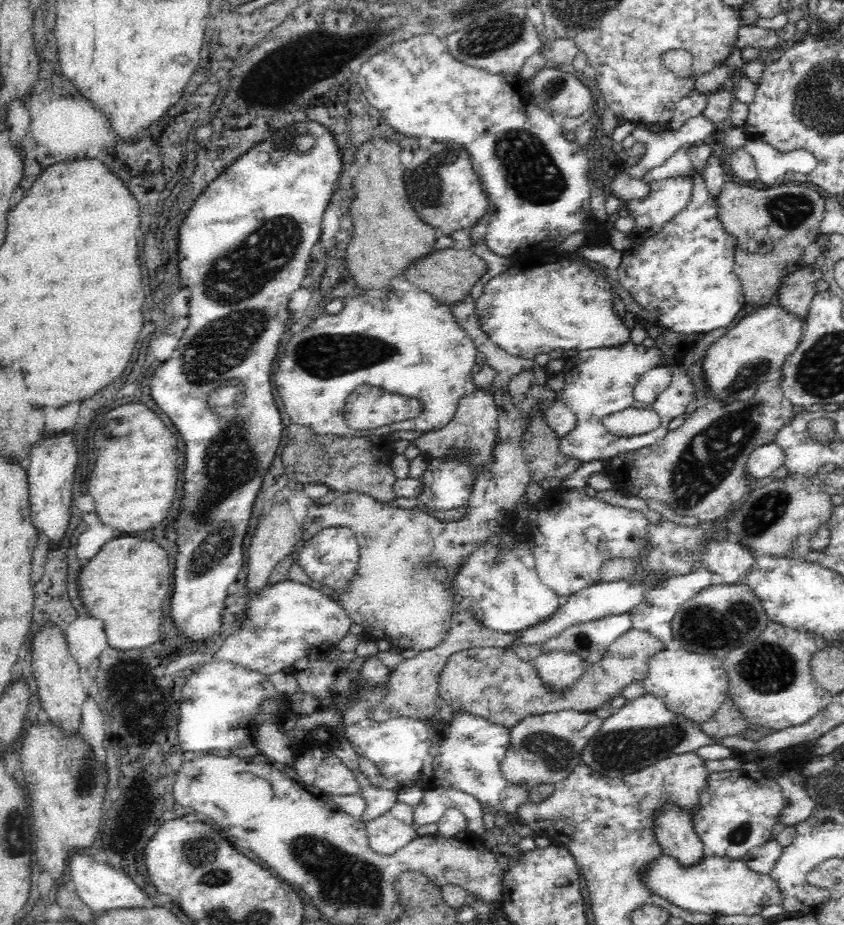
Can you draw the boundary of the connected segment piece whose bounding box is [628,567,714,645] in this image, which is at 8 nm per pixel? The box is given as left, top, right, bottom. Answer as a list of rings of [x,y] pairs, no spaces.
[[[698,567],[694,572],[686,574],[686,576],[678,576],[668,579],[666,584],[646,592],[644,602],[636,608],[632,608],[628,614],[632,617],[632,627],[649,632],[655,636],[663,645],[668,645],[672,641],[671,622],[673,616],[680,608],[681,604],[688,602],[693,596],[696,596],[703,588],[714,584],[714,574],[708,568]]]

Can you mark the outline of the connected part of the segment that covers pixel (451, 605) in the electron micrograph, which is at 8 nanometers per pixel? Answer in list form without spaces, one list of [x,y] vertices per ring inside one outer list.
[[[472,297],[464,298],[462,302],[451,304],[453,315],[466,333],[474,339],[474,344],[478,351],[483,352],[486,358],[486,364],[494,368],[496,372],[491,383],[490,390],[494,392],[494,403],[499,409],[506,410],[500,412],[500,426],[498,426],[498,442],[494,450],[494,462],[486,466],[474,480],[473,489],[469,496],[466,515],[459,521],[441,522],[438,518],[430,516],[427,510],[420,508],[409,509],[394,507],[388,501],[379,501],[376,497],[356,491],[340,492],[339,495],[328,504],[314,502],[307,510],[307,516],[304,520],[304,537],[301,544],[295,547],[292,554],[294,564],[290,568],[290,580],[300,581],[302,584],[312,585],[314,588],[322,588],[324,592],[328,590],[328,585],[314,581],[308,577],[304,569],[295,561],[302,550],[302,544],[310,541],[319,530],[328,528],[349,528],[358,540],[357,550],[359,557],[353,575],[347,582],[347,589],[332,589],[330,597],[336,599],[346,611],[348,617],[356,624],[362,627],[362,632],[366,638],[374,640],[387,640],[392,645],[398,645],[403,649],[413,649],[416,651],[436,648],[446,636],[452,626],[452,618],[457,611],[456,589],[454,589],[454,580],[462,568],[462,564],[484,544],[488,543],[494,534],[504,531],[510,518],[515,516],[515,508],[520,502],[520,497],[524,496],[525,488],[531,481],[527,461],[521,451],[521,436],[523,428],[527,423],[525,414],[522,413],[524,407],[516,408],[512,405],[512,398],[508,391],[508,384],[512,376],[520,372],[531,372],[536,369],[534,359],[520,358],[512,356],[509,352],[501,349],[490,337],[480,329],[475,312],[475,301]]]

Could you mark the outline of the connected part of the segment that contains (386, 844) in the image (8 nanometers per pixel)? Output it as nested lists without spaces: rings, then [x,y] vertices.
[[[390,812],[369,820],[366,834],[370,848],[384,856],[390,856],[419,836],[414,826],[394,818]]]

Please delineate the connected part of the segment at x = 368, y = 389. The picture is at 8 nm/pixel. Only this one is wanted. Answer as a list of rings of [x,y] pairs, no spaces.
[[[364,383],[349,396],[343,413],[348,427],[368,430],[410,420],[421,413],[421,405],[417,399]]]

